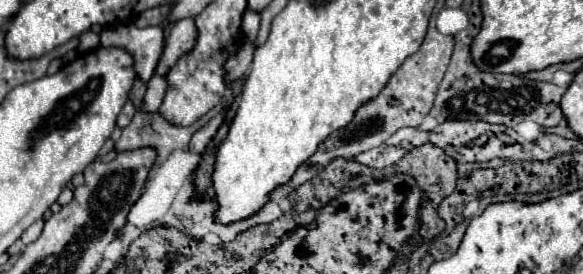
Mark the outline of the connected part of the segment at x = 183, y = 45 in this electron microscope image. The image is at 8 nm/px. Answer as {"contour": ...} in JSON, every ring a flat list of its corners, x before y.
{"contour":[[179,20,177,24,173,24,167,44,165,44,165,50,163,50,163,56,157,66,157,74,165,76,183,54,191,52,195,42,197,42,195,20]]}

